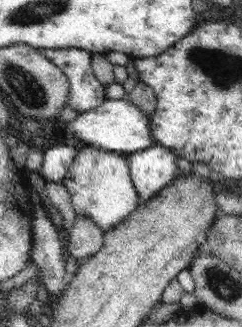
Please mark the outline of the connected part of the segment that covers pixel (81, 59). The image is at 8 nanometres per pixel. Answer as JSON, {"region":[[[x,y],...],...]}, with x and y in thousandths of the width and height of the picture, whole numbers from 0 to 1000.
{"region":[[[318,147],[169,156],[277,229],[293,254],[281,324],[351,346],[397,336],[442,306],[430,263],[405,251],[372,199],[372,162]]]}

